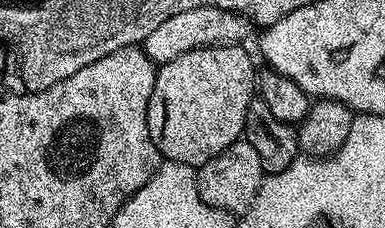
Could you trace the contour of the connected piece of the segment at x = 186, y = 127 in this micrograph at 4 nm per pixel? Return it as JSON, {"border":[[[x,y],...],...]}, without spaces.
{"border":[[[239,43],[210,45],[177,55],[177,59],[158,66],[153,95],[149,95],[147,122],[160,158],[198,167],[243,137],[245,115],[257,93],[257,65],[243,47]]]}

